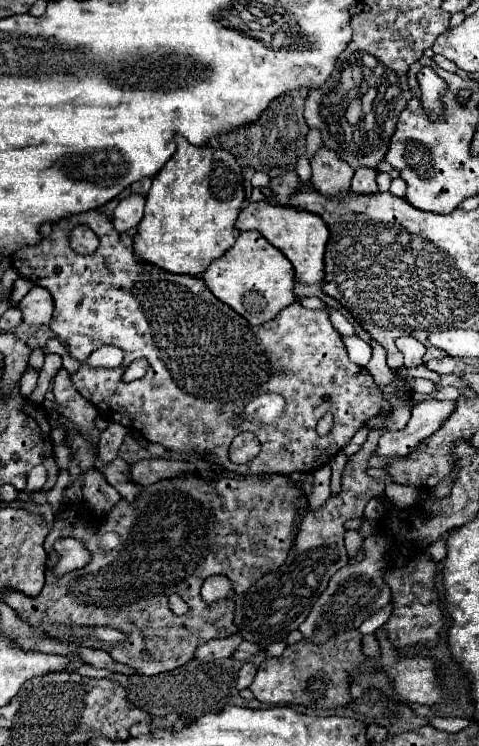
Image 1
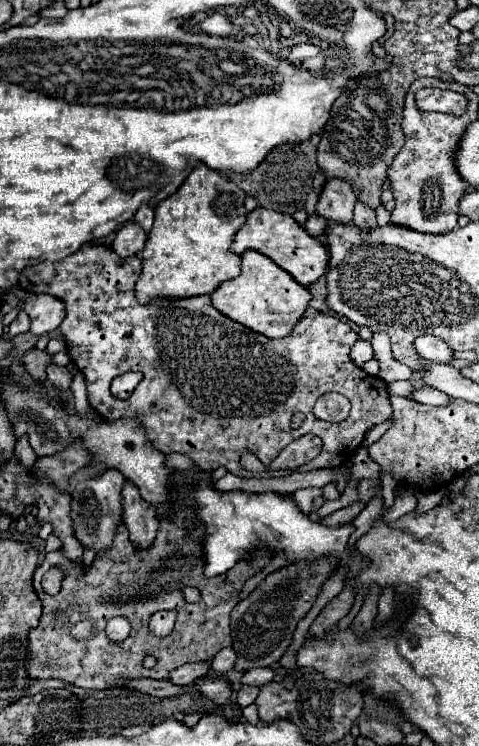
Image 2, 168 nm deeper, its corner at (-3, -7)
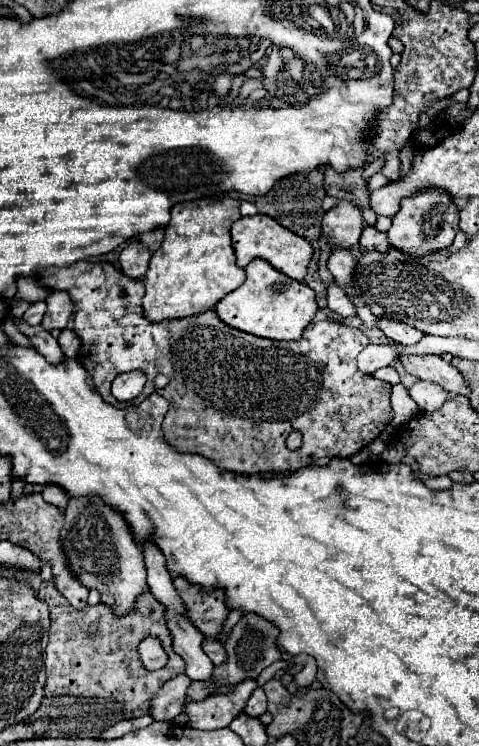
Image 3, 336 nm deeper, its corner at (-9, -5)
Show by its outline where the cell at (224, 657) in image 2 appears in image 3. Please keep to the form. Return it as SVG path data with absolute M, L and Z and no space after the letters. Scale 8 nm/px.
M204 640L202 648L204 648L204 652L208 654L208 658L210 658L216 666L220 666L222 662L226 662L226 650L224 650L224 646L222 646L220 640Z

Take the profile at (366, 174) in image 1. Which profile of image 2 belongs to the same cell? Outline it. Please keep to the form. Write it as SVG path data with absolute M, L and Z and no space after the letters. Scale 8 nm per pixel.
M356 202L356 208L354 208L354 226L360 228L360 230L372 230L372 228L378 228L374 210L368 208L368 206L364 206L362 202Z

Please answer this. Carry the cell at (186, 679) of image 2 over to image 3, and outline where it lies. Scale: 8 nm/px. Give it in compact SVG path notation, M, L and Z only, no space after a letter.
M178 674L176 678L168 680L156 698L152 698L152 718L154 720L174 720L178 714L184 710L184 698L186 698L186 688L190 686L190 678L186 674Z

